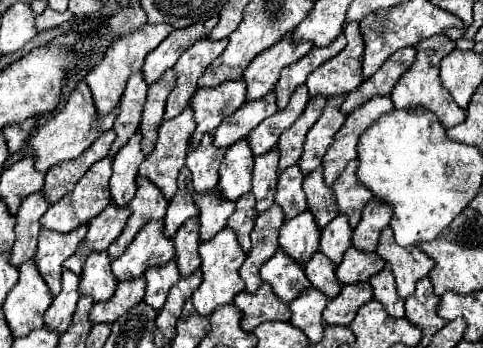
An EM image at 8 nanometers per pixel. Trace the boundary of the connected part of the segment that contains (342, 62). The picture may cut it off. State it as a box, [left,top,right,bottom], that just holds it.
[306,22,364,98]

